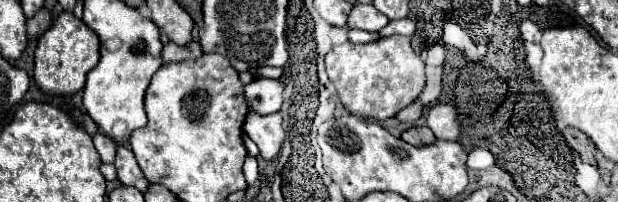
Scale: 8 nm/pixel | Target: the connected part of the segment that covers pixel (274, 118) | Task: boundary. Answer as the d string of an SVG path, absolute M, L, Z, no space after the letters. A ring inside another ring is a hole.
M279 112L267 114L267 116L249 114L245 122L245 132L257 144L265 160L273 160L281 150L281 142L285 140L283 118Z

